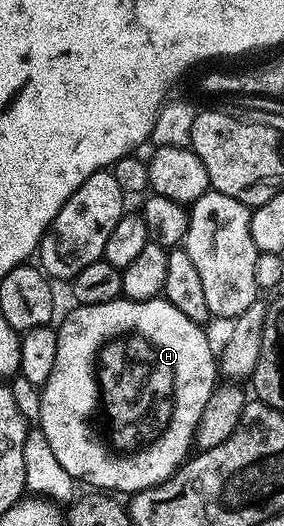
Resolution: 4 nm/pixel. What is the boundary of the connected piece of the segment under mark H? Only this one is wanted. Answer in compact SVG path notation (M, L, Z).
M118 299L107 303L77 306L66 317L60 318L56 331L55 367L51 367L51 375L45 380L45 384L40 386L41 406L38 407L37 413L41 416L39 427L43 435L47 435L47 443L51 443L51 452L54 453L55 459L59 459L63 471L67 471L67 475L71 475L74 482L86 481L94 490L112 491L117 495L140 493L141 490L150 489L152 485L158 485L177 472L190 456L189 445L191 449L197 436L199 419L211 399L213 390L219 384L219 361L215 356L215 345L213 349L208 335L204 333L206 330L187 319L187 315L183 315L183 311L179 311L179 307L175 307L170 301Z

